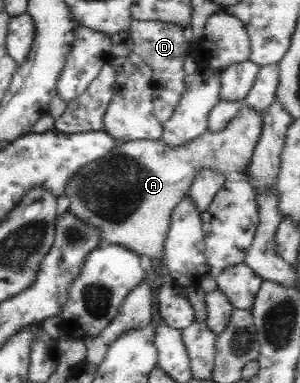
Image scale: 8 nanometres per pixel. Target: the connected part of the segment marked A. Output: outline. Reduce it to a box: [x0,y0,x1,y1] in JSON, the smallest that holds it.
[62,103,263,271]

